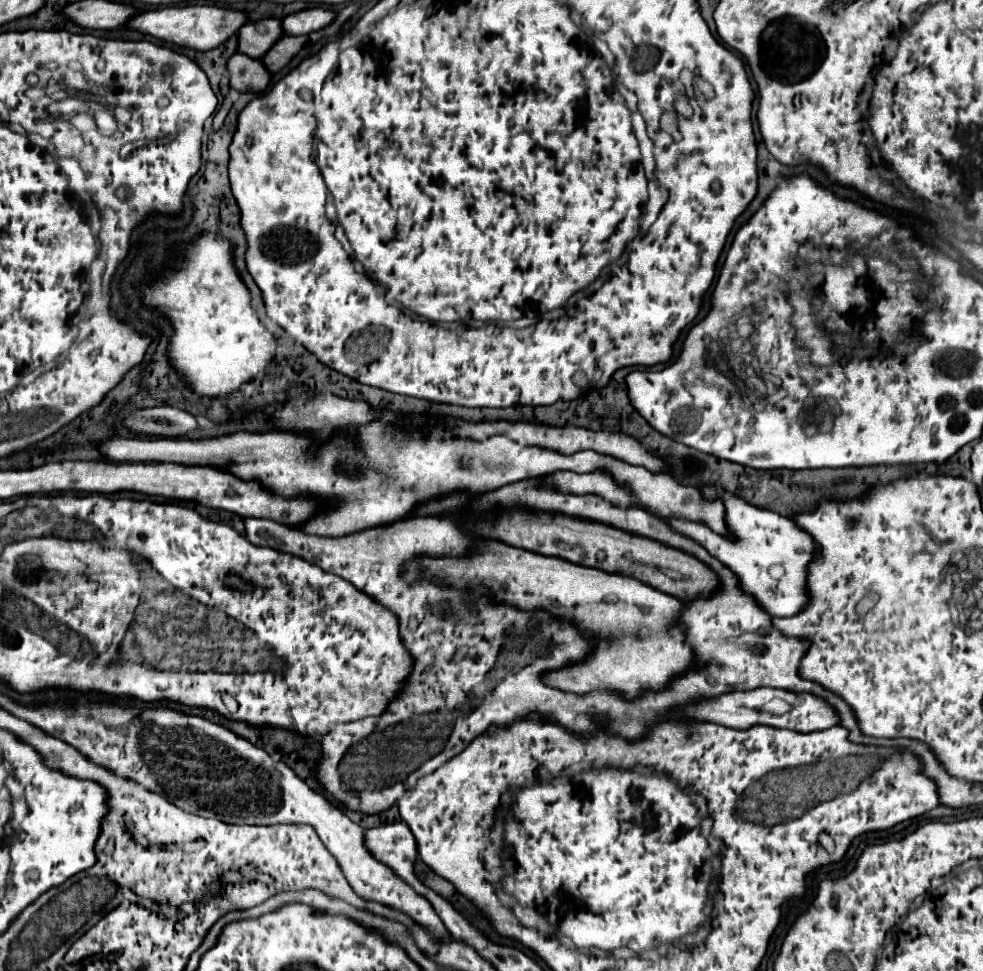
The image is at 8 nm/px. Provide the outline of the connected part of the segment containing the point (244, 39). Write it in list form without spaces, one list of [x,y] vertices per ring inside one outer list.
[[[266,18],[258,22],[248,22],[238,34],[238,52],[250,58],[262,58],[270,46],[284,36],[282,20]]]

